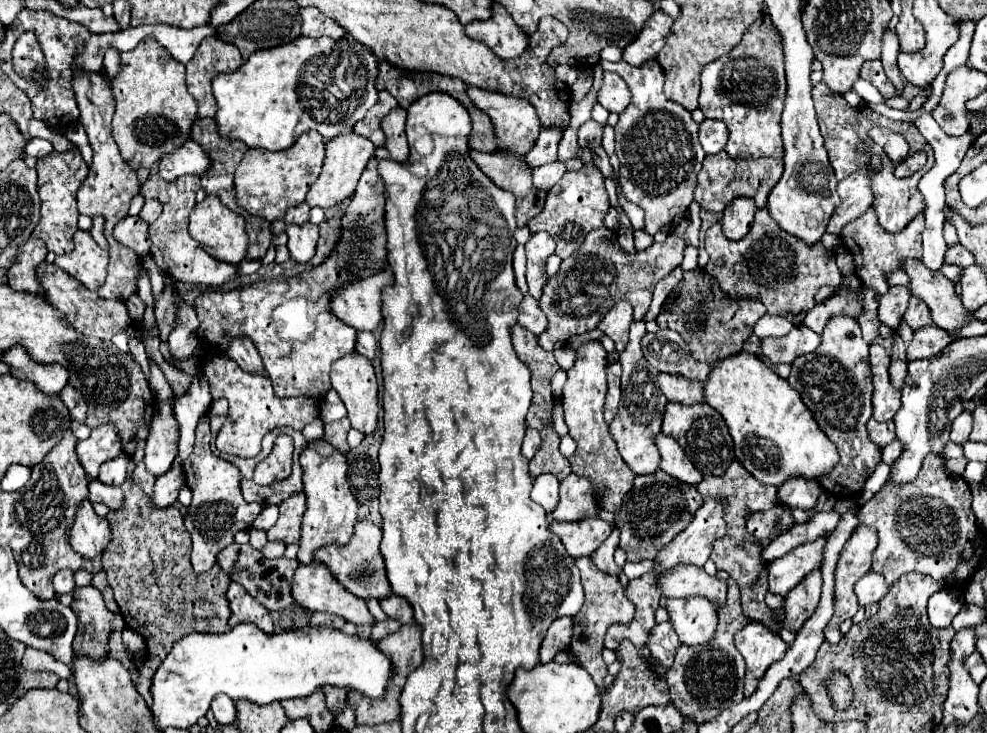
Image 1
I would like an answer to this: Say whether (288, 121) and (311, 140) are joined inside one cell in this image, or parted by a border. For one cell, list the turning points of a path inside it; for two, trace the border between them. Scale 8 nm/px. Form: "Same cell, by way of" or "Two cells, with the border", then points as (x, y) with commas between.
Two cells, with the border (247, 148), (264, 148), (271, 152), (283, 151), (291, 147), (300, 138), (302, 133), (310, 129), (319, 131), (320, 135), (324, 137), (325, 142)

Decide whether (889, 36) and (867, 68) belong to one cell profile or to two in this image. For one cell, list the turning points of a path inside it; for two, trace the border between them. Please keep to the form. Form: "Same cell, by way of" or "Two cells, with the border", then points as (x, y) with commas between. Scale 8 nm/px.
Two cells, with the border (881, 60), (886, 77), (889, 77), (890, 81), (892, 81), (892, 83), (896, 86), (896, 96)

